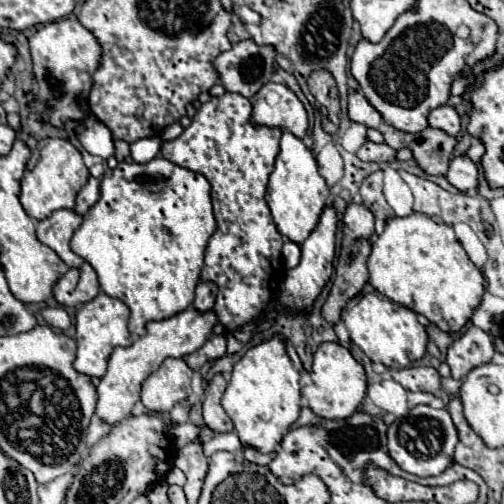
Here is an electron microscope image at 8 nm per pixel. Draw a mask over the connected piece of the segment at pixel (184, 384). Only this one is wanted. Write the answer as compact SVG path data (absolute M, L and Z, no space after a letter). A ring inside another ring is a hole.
M165 359L161 367L143 381L141 401L153 413L165 413L191 393L191 369L183 359Z

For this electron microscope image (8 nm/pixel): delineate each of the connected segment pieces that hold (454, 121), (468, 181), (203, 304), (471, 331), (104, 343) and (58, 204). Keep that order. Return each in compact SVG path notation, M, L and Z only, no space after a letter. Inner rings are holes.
M441 105L441 107L433 109L427 119L429 119L429 125L431 127L441 129L441 131L445 131L451 137L455 137L459 133L459 127L461 127L459 125L459 115L457 115L457 111L453 107Z
M467 155L455 157L449 163L449 169L447 169L445 177L453 187L473 191L477 187L477 165Z
M199 283L197 291L195 291L195 301L193 301L193 309L205 313L209 309L213 309L215 303L215 295L217 295L217 287L213 283Z
M469 327L465 331L465 335L461 339L457 339L449 349L447 349L447 365L451 367L451 375L453 379L463 379L471 369L479 367L479 365L485 365L491 361L495 349L493 349L493 341L491 337L483 331L483 329L477 329L477 327Z
M99 293L93 301L81 305L79 311L77 311L77 321L75 321L75 327L77 327L77 335L75 335L77 359L75 359L73 367L83 375L103 377L111 351L117 345L127 347L127 345L133 343L131 333L127 329L127 321L129 321L129 307L123 301L109 297L105 293Z
M41 139L37 149L31 153L25 175L21 181L21 205L33 219L45 219L57 209L73 209L79 189L87 183L89 171L83 163L81 153L65 139Z

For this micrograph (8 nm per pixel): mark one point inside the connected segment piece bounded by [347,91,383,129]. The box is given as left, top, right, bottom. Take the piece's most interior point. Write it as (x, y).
(360, 110)

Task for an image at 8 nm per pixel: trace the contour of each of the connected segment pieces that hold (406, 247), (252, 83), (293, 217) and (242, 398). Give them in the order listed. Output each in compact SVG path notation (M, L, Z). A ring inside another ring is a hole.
M423 213L389 219L385 231L373 241L367 267L369 283L379 293L415 313L423 313L433 325L447 333L461 331L483 301L483 273L471 263L453 227L439 225Z
M251 39L237 41L225 53L221 53L213 65L219 73L221 85L231 93L253 97L261 85L273 75L275 51L273 47L259 47Z
M283 131L281 151L277 155L275 169L269 177L265 199L271 209L277 231L297 245L301 245L309 237L309 233L317 227L317 221L327 205L329 187L325 185L325 179L319 175L315 155L303 145L301 139L297 139L289 131Z
M273 337L249 349L233 367L223 395L223 409L231 417L241 443L261 453L275 451L291 423L297 421L301 409L299 382L303 366L295 349L287 343L285 339Z

